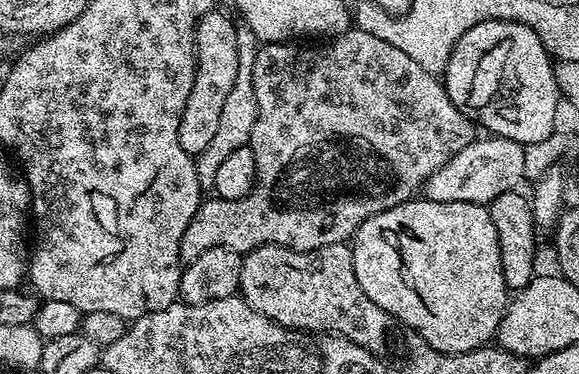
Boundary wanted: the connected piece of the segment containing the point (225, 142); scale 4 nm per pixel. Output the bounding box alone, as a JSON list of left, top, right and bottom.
[194,26,258,190]

